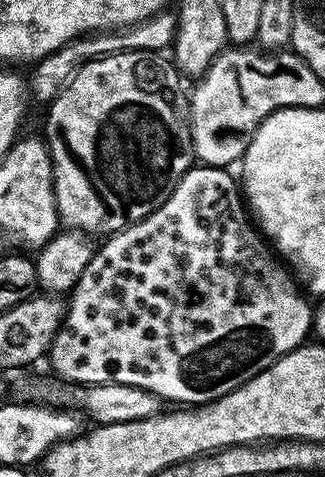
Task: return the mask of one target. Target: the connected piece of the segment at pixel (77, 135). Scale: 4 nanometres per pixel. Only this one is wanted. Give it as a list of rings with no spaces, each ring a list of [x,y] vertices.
[[[122,51],[117,54],[109,53],[101,59],[92,59],[80,67],[73,75],[70,82],[62,88],[60,94],[52,100],[48,111],[48,124],[42,132],[43,138],[48,144],[48,152],[52,158],[52,180],[54,181],[54,197],[56,198],[56,213],[60,216],[61,224],[65,228],[87,233],[89,236],[107,237],[114,231],[121,231],[129,223],[136,223],[139,219],[145,219],[152,211],[157,211],[174,193],[178,181],[193,166],[192,137],[186,130],[186,119],[182,114],[182,107],[176,104],[176,90],[180,87],[181,76],[177,66],[167,54],[154,51]]]

